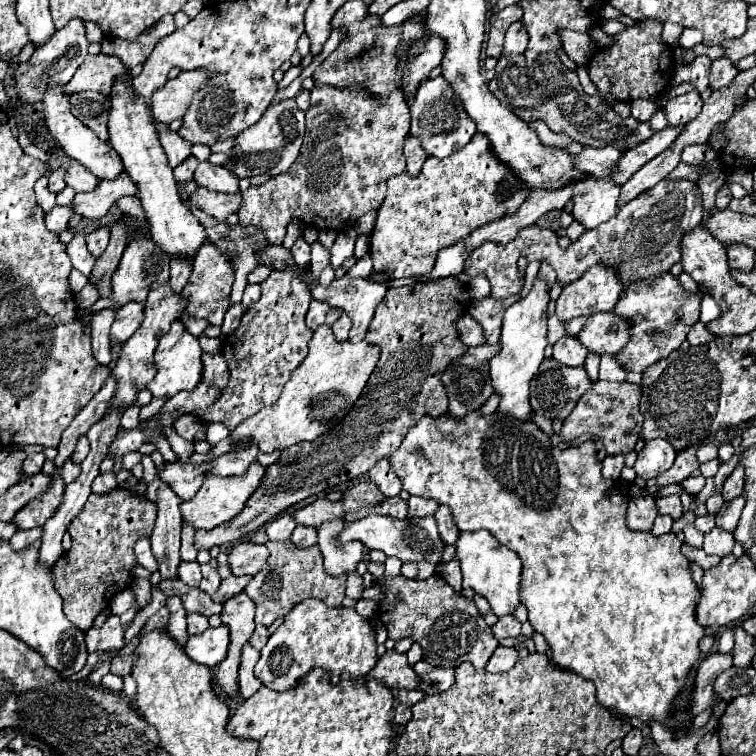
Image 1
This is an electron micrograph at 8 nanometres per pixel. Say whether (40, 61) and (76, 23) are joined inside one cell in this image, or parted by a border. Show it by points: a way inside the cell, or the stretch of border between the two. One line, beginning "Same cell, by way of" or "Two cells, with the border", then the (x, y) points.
Same cell, by way of (62, 47)

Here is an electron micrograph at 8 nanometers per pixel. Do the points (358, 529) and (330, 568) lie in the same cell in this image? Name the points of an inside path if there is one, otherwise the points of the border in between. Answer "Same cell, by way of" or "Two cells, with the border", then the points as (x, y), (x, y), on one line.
Two cells, with the border (344, 519), (343, 529), (335, 534), (334, 541), (338, 545), (343, 545), (344, 543), (358, 540), (364, 546)

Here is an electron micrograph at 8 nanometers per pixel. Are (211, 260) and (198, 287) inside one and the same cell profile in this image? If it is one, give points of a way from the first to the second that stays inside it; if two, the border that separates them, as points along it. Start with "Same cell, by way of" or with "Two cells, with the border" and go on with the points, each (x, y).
Same cell, by way of (208, 277)

